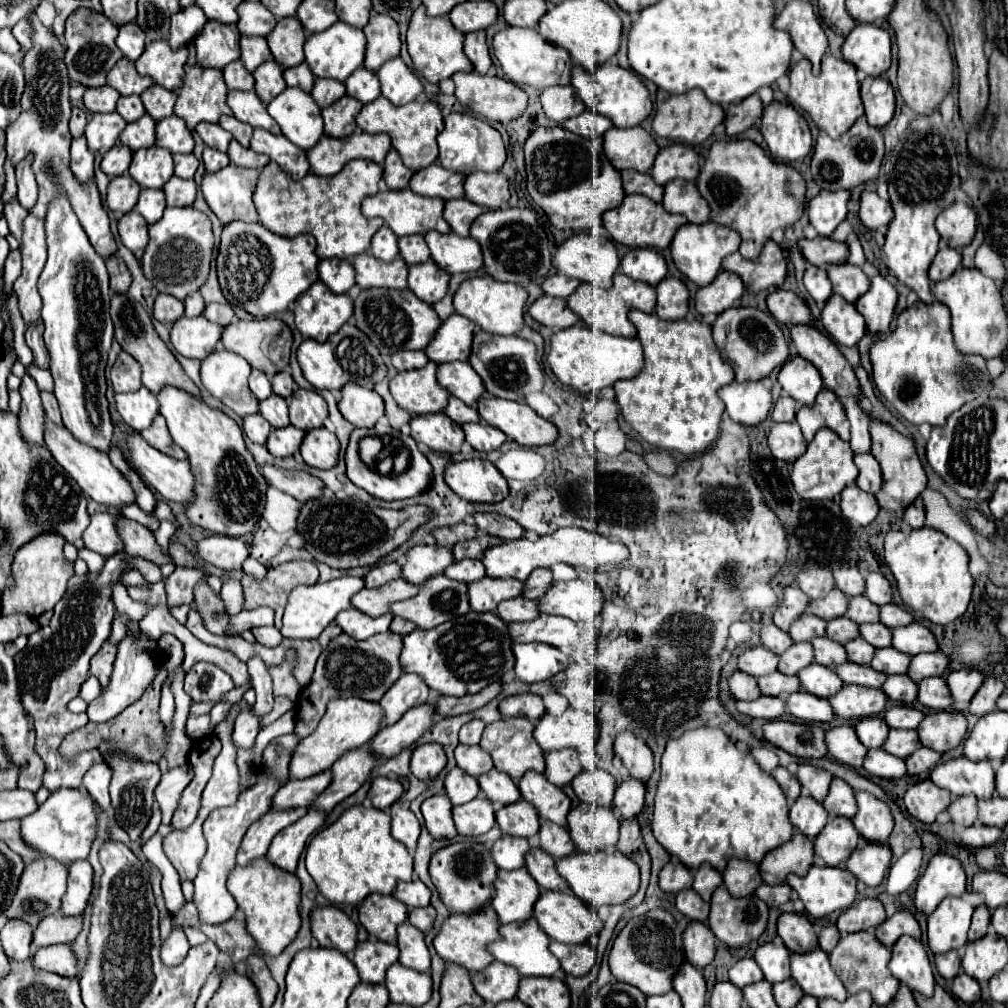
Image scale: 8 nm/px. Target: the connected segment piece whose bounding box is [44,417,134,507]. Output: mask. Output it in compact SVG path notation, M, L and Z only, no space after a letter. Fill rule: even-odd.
M46 417L44 423L44 443L48 447L48 451L52 453L52 457L72 475L72 479L80 485L80 489L94 499L100 505L108 505L108 507L124 507L134 503L134 491L130 487L130 483L122 477L120 471L116 471L116 467L110 463L108 455L102 451L96 451L94 447L88 447L84 443L78 443L74 435L70 435L70 431L64 425L56 425Z

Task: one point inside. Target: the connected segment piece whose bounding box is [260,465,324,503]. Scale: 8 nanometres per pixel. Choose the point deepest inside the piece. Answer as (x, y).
(301, 485)

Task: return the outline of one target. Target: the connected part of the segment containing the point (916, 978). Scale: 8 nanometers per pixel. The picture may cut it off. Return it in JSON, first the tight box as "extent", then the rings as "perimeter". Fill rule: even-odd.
{"extent":[890,935,934,997],"perimeter":[[[904,935],[894,943],[890,971],[910,989],[920,991],[926,997],[934,993],[934,973],[930,967],[930,959],[918,939]]]}

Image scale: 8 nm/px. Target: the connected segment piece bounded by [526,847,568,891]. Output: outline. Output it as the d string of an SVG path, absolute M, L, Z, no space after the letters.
M540 847L528 851L526 869L542 889L560 889L560 891L568 889L564 879L560 879L558 871L554 869L554 859Z

